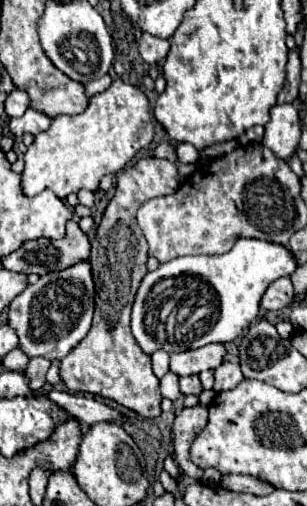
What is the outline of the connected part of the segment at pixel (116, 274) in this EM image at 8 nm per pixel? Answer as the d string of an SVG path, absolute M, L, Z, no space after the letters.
M146 157L140 159L136 165L120 171L116 175L116 195L112 197L112 201L108 203L102 223L96 231L96 237L92 239L92 255L90 255L90 265L92 265L92 277L94 277L94 287L96 287L96 295L94 295L94 321L92 321L92 329L88 331L88 335L60 361L60 379L66 383L66 387L72 393L92 393L92 395L100 395L106 399L112 399L132 411L136 411L142 417L158 417L160 411L160 401L162 395L158 391L158 377L152 373L152 363L150 357L144 355L140 351L140 347L136 347L136 339L132 339L130 333L130 309L134 303L134 295L138 291L138 285L142 281L142 277L146 275L146 259L148 259L148 243L142 235L142 229L136 223L136 211L138 207L158 195L170 195L172 191L176 191L180 187L180 175L178 169L168 161L168 159L158 159L158 157Z

